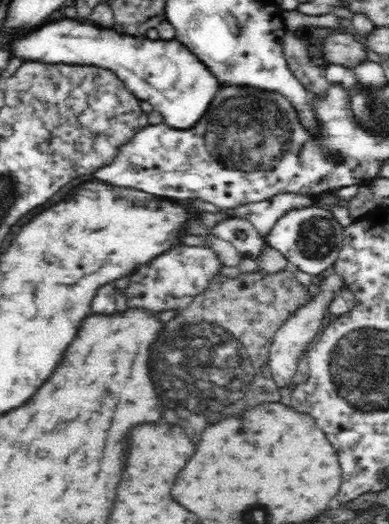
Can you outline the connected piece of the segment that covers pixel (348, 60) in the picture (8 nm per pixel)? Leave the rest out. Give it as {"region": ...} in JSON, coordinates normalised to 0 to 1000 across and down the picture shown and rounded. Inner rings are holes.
{"region":[[[856,63],[823,76],[828,107],[846,122],[874,122],[905,130],[913,122],[941,118],[941,92],[900,63]]]}

